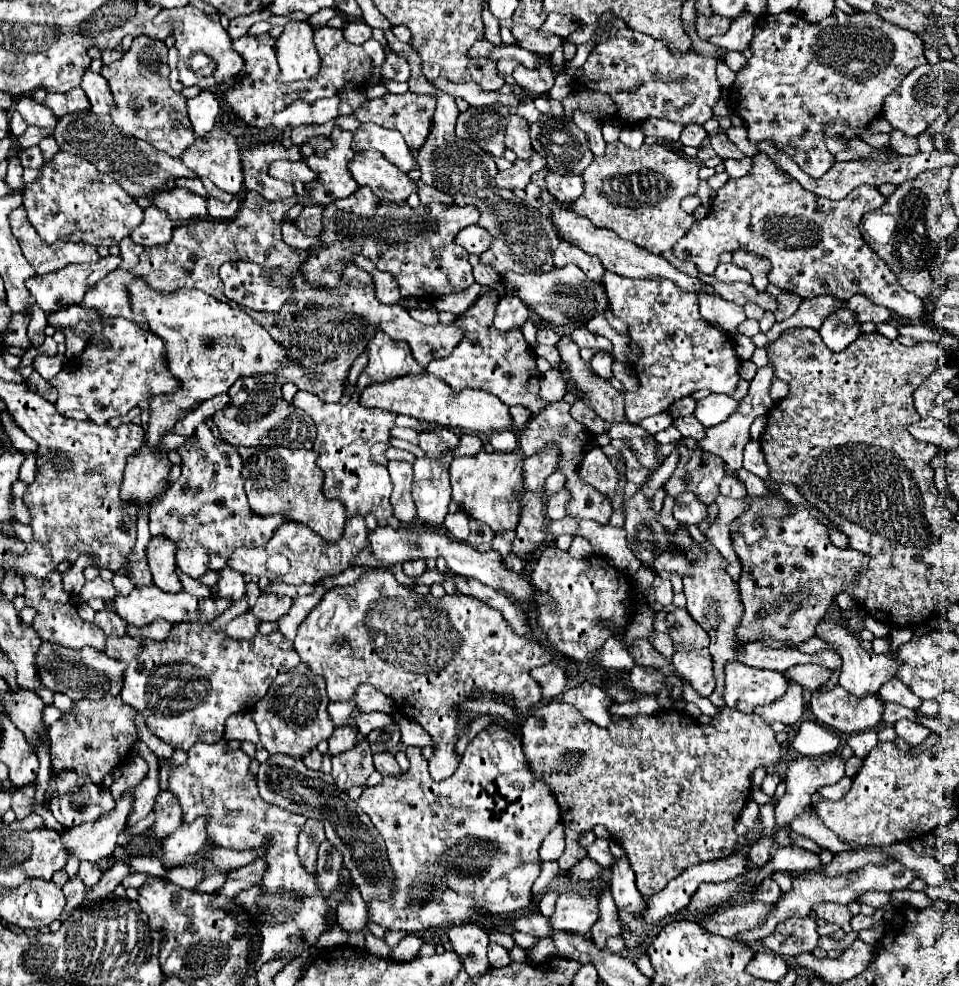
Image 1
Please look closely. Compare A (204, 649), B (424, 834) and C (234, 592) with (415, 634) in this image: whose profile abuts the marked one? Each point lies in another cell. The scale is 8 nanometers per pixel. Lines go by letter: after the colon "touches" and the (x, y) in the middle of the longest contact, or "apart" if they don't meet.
A: touches (296, 651)
B: touches (443, 779)
C: apart

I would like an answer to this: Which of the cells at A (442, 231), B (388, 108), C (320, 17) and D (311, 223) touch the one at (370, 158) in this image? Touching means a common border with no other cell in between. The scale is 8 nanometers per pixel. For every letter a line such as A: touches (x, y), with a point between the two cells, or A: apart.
A: touches (380, 197)
B: apart
C: apart
D: apart

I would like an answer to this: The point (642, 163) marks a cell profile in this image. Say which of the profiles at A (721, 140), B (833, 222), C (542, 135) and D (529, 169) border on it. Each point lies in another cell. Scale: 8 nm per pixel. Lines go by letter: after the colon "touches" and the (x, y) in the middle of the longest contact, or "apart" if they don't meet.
A: apart
B: touches (683, 235)
C: touches (588, 166)
D: apart

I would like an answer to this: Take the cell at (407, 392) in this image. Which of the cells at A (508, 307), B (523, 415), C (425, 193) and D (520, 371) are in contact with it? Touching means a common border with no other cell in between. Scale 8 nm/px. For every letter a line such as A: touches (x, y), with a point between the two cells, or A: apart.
A: apart
B: touches (511, 417)
C: apart
D: touches (467, 388)

